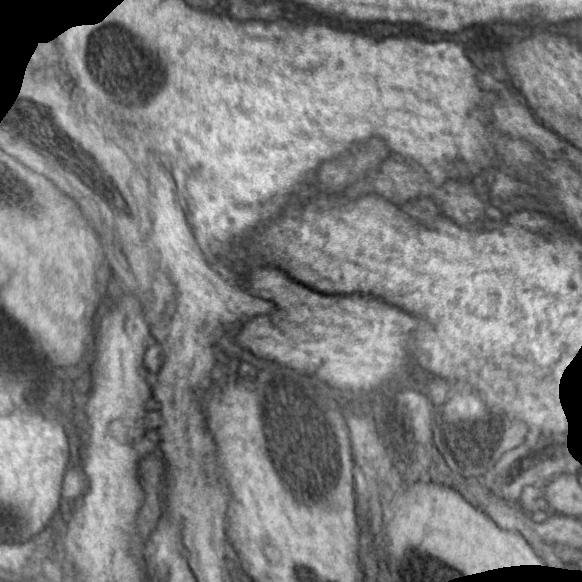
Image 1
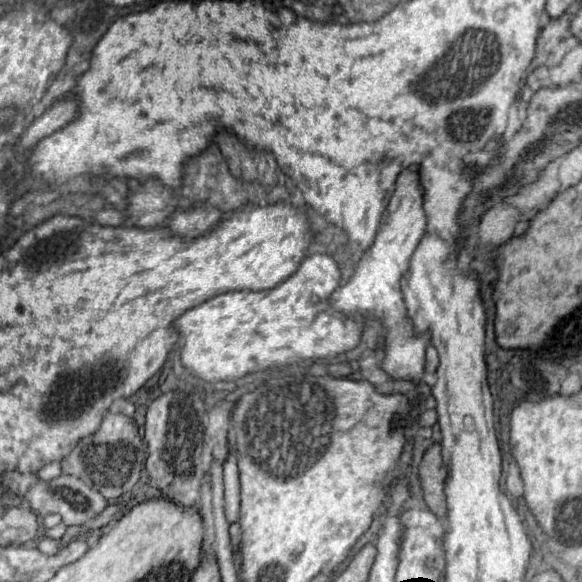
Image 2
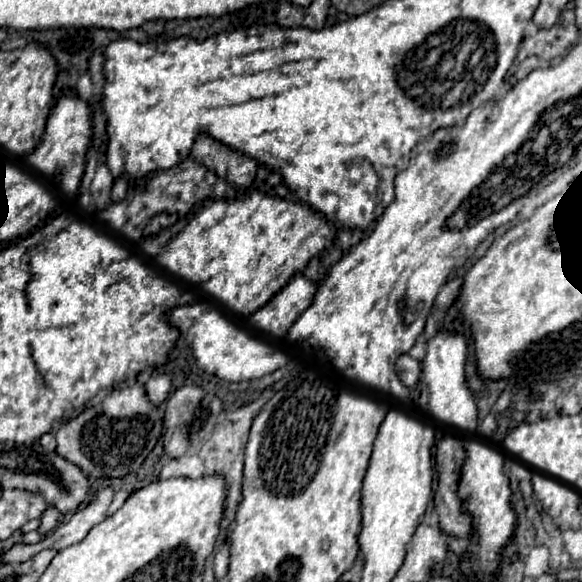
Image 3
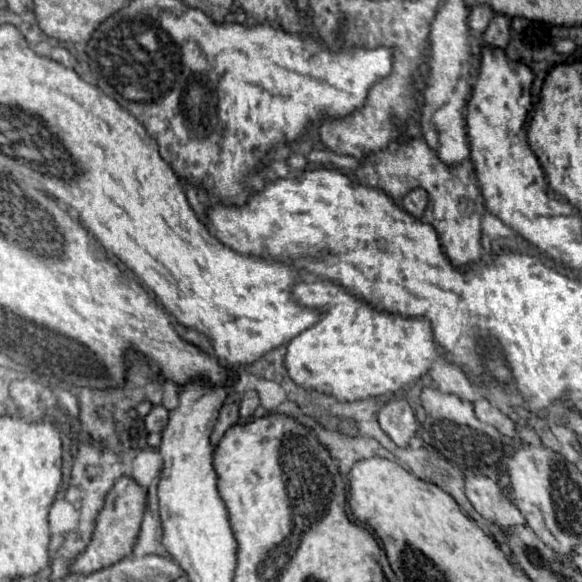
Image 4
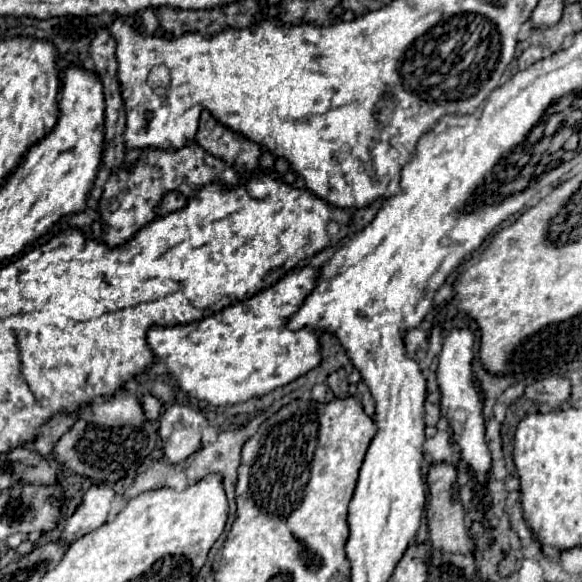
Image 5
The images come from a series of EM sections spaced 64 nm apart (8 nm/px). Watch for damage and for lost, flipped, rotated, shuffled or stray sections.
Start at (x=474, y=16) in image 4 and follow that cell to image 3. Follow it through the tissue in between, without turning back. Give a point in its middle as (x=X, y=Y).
(x=337, y=109)

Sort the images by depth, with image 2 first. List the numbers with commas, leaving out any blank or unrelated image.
2, 1, 3, 5, 4

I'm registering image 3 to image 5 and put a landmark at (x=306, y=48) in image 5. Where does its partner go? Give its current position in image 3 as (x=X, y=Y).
(x=302, y=54)

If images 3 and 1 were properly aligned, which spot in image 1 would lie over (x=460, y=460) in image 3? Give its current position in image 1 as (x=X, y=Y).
(x=133, y=479)

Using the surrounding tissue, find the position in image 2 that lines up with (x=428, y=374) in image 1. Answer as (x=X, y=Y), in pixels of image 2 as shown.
(x=148, y=383)

